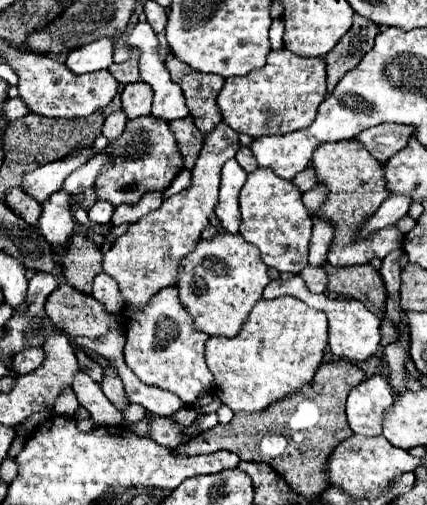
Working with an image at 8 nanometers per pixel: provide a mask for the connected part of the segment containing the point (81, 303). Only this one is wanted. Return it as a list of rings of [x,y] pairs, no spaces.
[[[61,284],[49,294],[45,312],[51,322],[69,336],[101,338],[105,332],[121,328],[115,320],[117,316],[107,314],[93,296],[85,296],[67,284]]]

